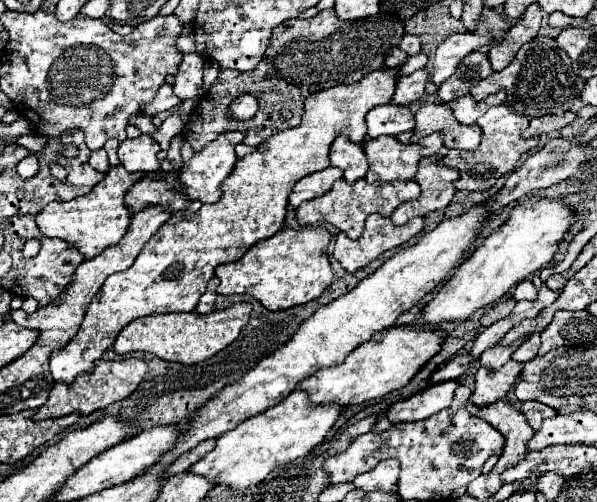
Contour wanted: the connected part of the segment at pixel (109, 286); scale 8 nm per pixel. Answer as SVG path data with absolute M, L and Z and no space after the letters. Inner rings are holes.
M380 69L380 71L370 73L368 77L364 77L358 83L338 85L338 87L330 87L330 89L316 91L314 95L310 95L304 101L304 115L302 115L302 121L298 127L278 131L268 141L258 145L258 149L252 155L238 159L234 173L226 179L226 185L222 185L222 197L218 203L202 205L190 217L174 217L174 219L166 221L156 231L156 235L144 245L144 249L140 251L140 255L136 257L132 267L128 267L122 273L114 273L104 281L102 289L92 299L92 303L84 315L84 321L82 321L78 333L74 335L74 339L68 345L64 345L62 349L52 351L50 373L52 373L54 381L62 381L62 383L70 385L78 373L94 371L94 363L98 359L102 359L104 351L114 343L120 329L126 327L128 323L132 323L134 319L154 315L154 313L184 313L184 311L190 313L190 311L194 311L202 293L206 291L208 281L214 277L216 265L236 261L256 241L276 235L282 229L288 195L290 195L294 183L300 181L302 177L330 165L328 151L330 151L332 141L338 135L346 135L352 141L360 143L366 137L366 123L364 123L366 113L370 109L374 109L376 105L390 103L394 87L396 87L396 69Z

